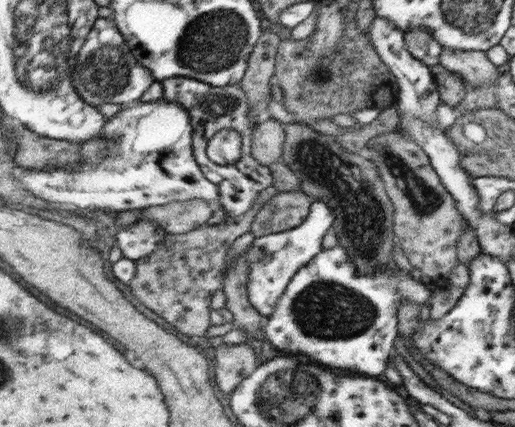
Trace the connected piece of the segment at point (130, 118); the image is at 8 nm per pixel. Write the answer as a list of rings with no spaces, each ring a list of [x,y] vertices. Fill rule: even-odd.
[[[165,98],[154,101],[132,104],[123,104],[121,112],[107,121],[105,131],[91,139],[83,141],[79,146],[87,157],[87,165],[81,169],[35,169],[20,166],[17,176],[25,188],[33,194],[49,202],[63,205],[65,208],[77,208],[83,211],[127,211],[133,209],[146,209],[157,205],[167,205],[175,201],[187,201],[197,198],[206,199],[211,205],[221,205],[220,186],[213,183],[201,167],[196,156],[195,124],[191,112],[180,103],[171,102]]]

